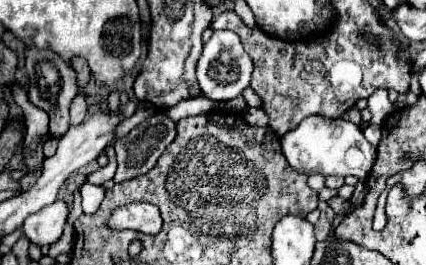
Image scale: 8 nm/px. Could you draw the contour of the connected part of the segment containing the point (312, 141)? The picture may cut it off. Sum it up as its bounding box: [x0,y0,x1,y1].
[281,117,375,179]

